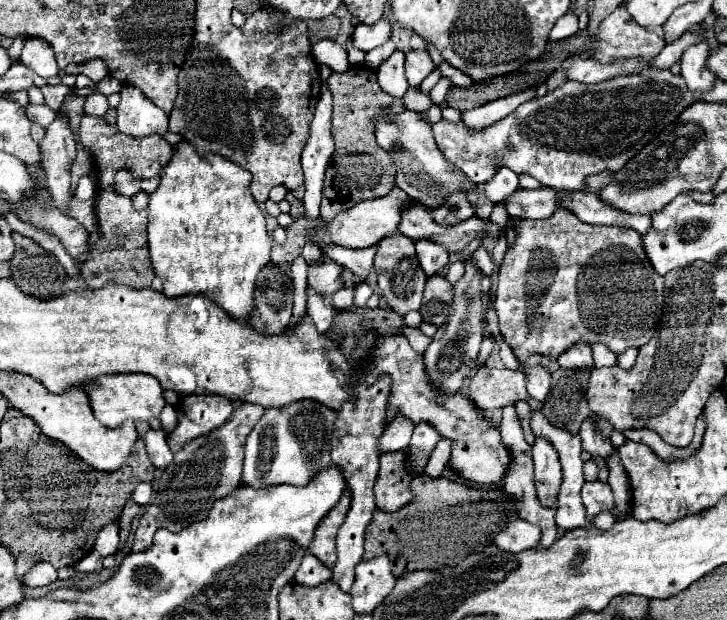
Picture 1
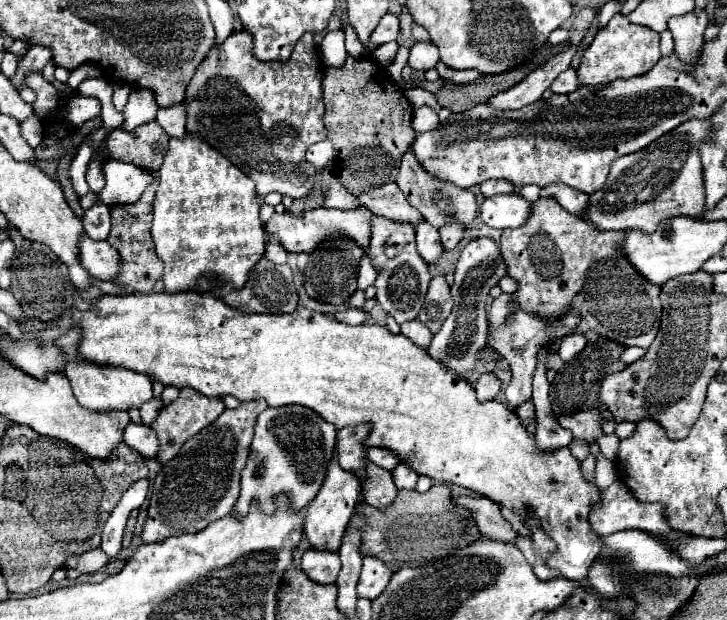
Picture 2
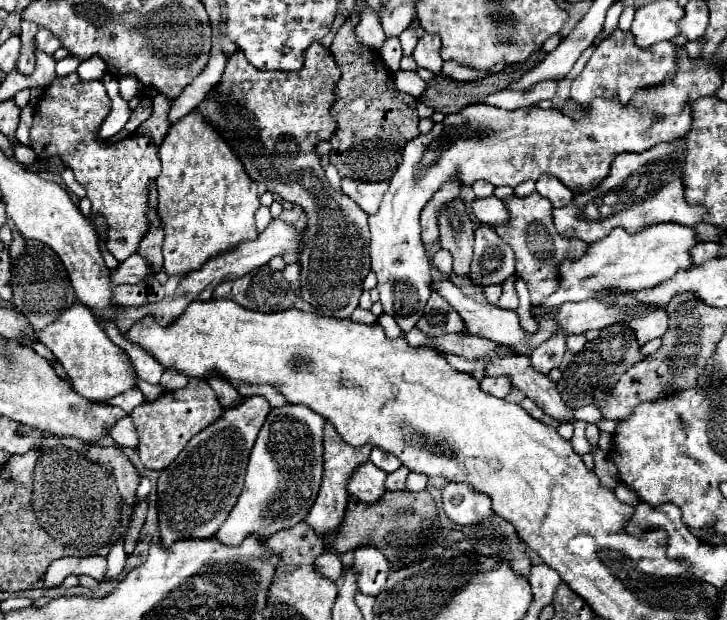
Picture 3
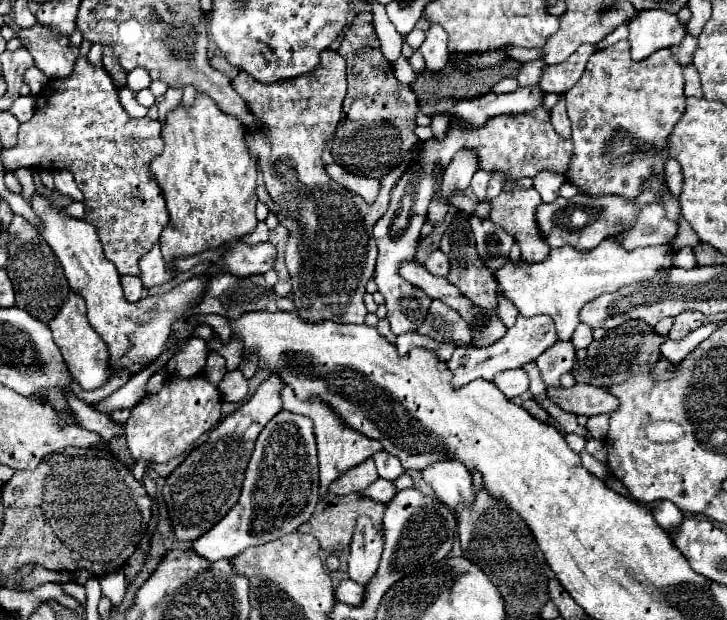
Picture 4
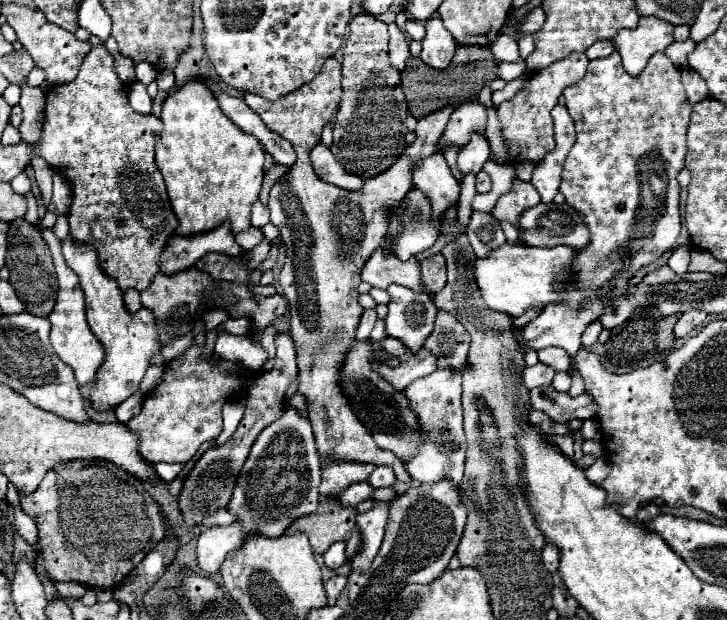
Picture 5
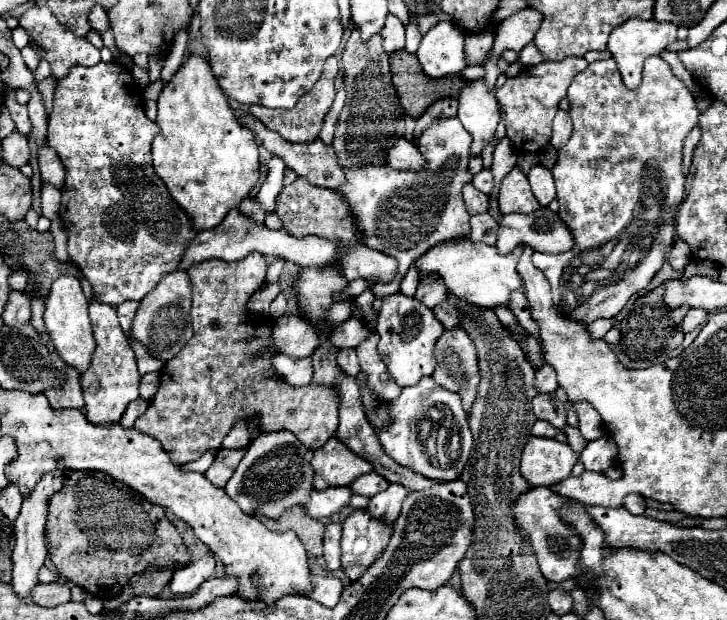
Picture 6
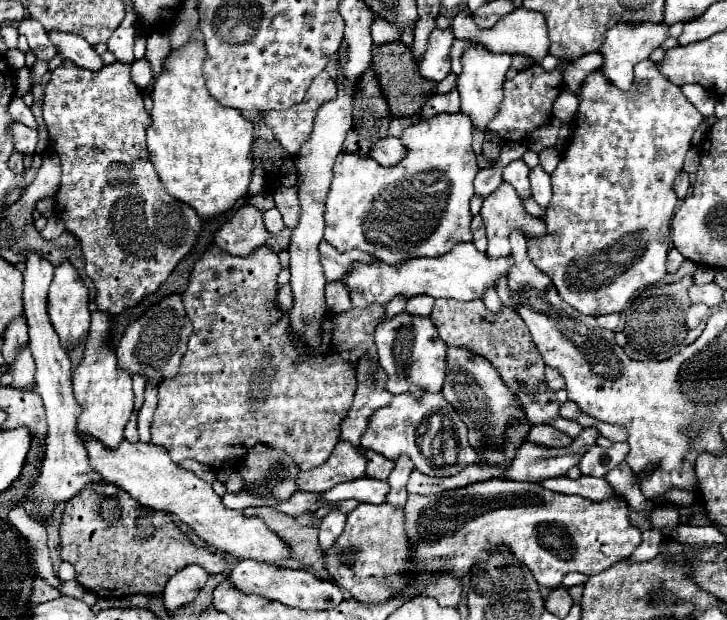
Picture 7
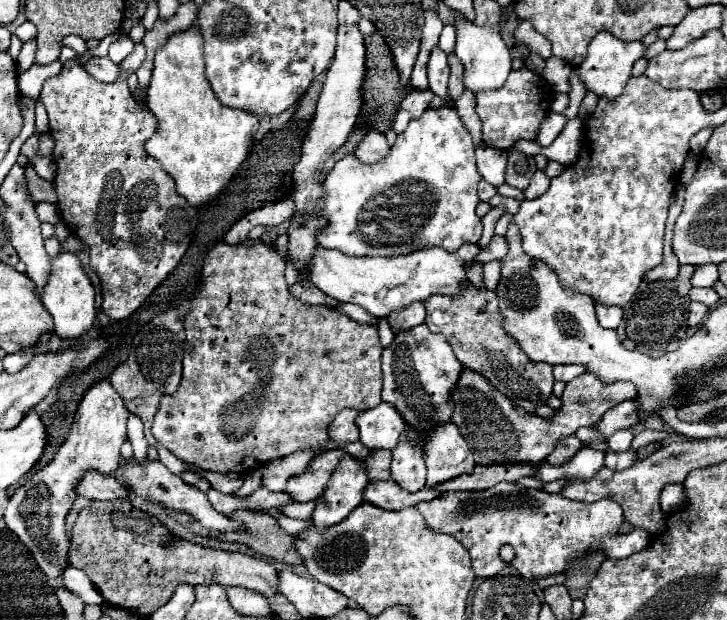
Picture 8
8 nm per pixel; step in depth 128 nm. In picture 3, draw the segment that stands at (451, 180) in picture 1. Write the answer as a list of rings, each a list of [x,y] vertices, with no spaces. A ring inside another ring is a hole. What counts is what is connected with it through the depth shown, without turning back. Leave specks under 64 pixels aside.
[[[454,198],[452,202],[444,204],[438,212],[438,228],[442,248],[450,250],[454,256],[454,272],[468,276],[474,244],[474,224],[466,210],[466,202]]]

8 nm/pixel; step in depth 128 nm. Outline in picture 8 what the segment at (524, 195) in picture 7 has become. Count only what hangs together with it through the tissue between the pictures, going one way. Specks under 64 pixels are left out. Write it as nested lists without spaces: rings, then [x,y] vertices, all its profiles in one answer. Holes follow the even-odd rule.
[[[510,154],[510,158],[508,158],[508,170],[506,170],[506,184],[514,186],[514,188],[520,188],[520,190],[526,190],[528,184],[530,184],[530,178],[534,174],[534,162],[530,158],[526,158],[528,160],[528,170],[526,172],[518,172],[516,160],[520,156],[522,154]]]

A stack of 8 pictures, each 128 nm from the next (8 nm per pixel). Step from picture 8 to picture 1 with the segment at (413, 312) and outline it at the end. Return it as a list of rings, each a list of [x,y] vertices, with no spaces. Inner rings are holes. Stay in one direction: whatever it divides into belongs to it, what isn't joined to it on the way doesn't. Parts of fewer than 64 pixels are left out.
[[[456,190],[452,196],[448,196],[448,200],[442,206],[432,210],[432,218],[442,226],[458,224],[462,220],[468,220],[470,216],[474,216],[474,210],[468,198],[464,196],[464,190]]]

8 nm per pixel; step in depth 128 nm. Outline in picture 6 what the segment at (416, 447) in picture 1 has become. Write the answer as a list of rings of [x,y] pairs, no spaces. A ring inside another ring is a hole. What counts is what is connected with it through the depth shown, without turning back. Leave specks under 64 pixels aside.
[[[340,486],[340,488],[328,488],[328,490],[314,490],[312,492],[312,500],[308,504],[304,504],[302,508],[314,516],[314,518],[328,518],[336,512],[340,512],[342,508],[348,506],[348,500],[354,496],[354,492],[348,486]]]

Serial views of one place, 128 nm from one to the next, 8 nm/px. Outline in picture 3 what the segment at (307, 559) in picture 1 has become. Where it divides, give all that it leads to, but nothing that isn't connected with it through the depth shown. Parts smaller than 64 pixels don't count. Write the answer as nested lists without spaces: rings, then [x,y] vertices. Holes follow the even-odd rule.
[[[326,550],[324,554],[320,554],[320,556],[316,558],[316,562],[314,562],[314,570],[316,570],[320,576],[330,578],[330,580],[336,582],[336,580],[342,576],[344,566],[342,566],[342,562],[340,562],[340,558],[338,558],[336,552]]]

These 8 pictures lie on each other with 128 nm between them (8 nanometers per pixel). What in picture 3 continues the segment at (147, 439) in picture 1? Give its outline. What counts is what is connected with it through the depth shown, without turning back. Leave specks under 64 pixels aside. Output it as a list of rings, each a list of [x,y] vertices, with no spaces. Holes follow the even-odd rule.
[[[124,416],[122,420],[118,420],[110,436],[116,440],[118,446],[128,446],[134,450],[138,448],[138,434],[136,434],[136,426],[130,416]]]

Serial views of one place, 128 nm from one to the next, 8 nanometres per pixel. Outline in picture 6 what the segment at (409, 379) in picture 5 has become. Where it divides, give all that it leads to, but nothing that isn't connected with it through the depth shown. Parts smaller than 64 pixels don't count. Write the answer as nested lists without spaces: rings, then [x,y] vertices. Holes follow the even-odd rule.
[[[374,334],[372,338],[364,340],[356,348],[356,352],[358,352],[358,360],[360,360],[360,370],[366,372],[368,386],[374,390],[374,394],[386,402],[396,400],[400,396],[400,386],[390,376],[390,372],[384,364],[384,358],[378,352],[378,336]]]

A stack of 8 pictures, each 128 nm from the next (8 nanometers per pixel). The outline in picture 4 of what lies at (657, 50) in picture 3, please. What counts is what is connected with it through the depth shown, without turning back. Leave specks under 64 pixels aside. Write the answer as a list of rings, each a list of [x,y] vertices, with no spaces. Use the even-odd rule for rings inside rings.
[[[620,40],[600,52],[594,52],[586,64],[582,78],[564,94],[568,118],[572,122],[572,142],[574,156],[568,172],[568,180],[580,186],[586,194],[622,194],[626,198],[636,198],[640,192],[640,182],[644,178],[652,178],[652,188],[662,190],[664,180],[664,160],[666,160],[666,138],[672,132],[674,124],[680,120],[684,112],[684,74],[682,66],[676,62],[676,56],[670,48],[658,50],[642,62],[634,62],[628,52],[628,40]],[[616,130],[626,130],[638,142],[648,144],[648,150],[634,150],[622,158],[606,158],[606,142],[614,136]]]

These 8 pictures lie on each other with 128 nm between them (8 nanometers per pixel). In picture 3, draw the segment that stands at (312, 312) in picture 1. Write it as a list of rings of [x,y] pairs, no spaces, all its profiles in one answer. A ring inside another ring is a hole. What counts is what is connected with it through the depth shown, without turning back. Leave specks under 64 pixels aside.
[[[356,308],[350,316],[352,322],[358,322],[358,324],[372,324],[376,322],[376,316],[370,312],[370,310],[362,310],[362,308]]]

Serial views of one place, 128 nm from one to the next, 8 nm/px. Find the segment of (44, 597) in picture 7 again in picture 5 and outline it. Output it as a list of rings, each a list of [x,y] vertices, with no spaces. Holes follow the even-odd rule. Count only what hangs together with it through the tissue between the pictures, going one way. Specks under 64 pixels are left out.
[[[72,460],[60,468],[50,468],[36,492],[20,492],[20,506],[38,526],[38,556],[42,556],[50,578],[60,582],[80,582],[90,588],[116,588],[152,546],[164,538],[158,504],[154,510],[152,496],[142,484],[132,474],[106,460],[90,460],[90,464],[88,460]]]

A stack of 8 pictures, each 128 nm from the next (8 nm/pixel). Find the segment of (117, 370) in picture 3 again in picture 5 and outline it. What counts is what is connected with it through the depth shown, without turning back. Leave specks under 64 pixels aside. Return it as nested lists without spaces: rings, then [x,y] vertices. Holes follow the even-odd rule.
[[[36,226],[36,228],[38,228],[38,232],[42,234],[42,238],[46,240],[50,252],[52,252],[54,266],[56,266],[56,272],[58,272],[58,284],[60,284],[54,310],[52,310],[50,316],[48,316],[48,320],[50,320],[50,324],[52,324],[50,342],[52,342],[54,352],[60,356],[60,360],[64,360],[66,364],[72,366],[74,376],[76,376],[76,382],[78,382],[80,386],[86,386],[86,384],[94,382],[96,370],[98,370],[98,368],[102,366],[102,362],[104,362],[104,346],[98,342],[98,338],[92,334],[90,326],[86,324],[84,294],[82,294],[80,284],[78,284],[78,276],[66,266],[66,262],[64,262],[64,258],[62,258],[60,240],[56,238],[56,234],[54,234],[52,228],[40,228],[40,226]]]

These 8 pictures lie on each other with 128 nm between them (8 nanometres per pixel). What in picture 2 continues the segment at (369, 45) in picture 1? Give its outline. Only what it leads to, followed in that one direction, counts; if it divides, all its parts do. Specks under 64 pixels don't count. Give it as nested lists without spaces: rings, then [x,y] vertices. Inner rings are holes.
[[[386,14],[386,16],[380,20],[380,24],[374,28],[374,32],[372,32],[372,36],[370,36],[368,42],[370,42],[370,44],[376,44],[376,46],[386,44],[386,42],[392,42],[392,40],[398,38],[398,30],[400,30],[398,18],[392,16],[392,14]]]

